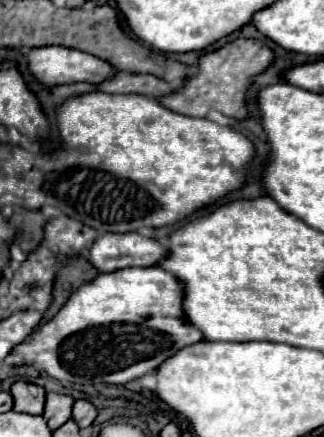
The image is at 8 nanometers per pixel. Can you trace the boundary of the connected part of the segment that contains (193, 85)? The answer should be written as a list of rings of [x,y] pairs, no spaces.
[[[235,39],[225,47],[207,53],[201,57],[197,71],[185,81],[183,89],[165,99],[159,99],[171,111],[189,115],[189,117],[207,117],[209,111],[219,111],[225,117],[233,119],[247,119],[247,89],[253,83],[253,77],[263,73],[269,65],[273,65],[275,53],[263,43],[255,39]]]

